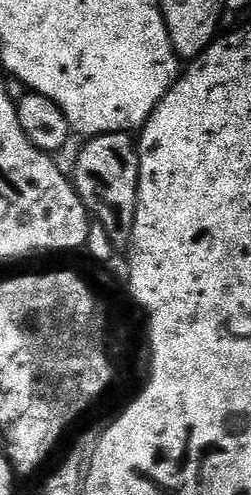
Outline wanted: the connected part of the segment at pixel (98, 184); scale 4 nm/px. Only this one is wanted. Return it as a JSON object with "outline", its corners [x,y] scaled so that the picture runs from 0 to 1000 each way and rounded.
{"outline":[[[478,265],[422,273],[375,273],[307,313],[283,343],[283,368],[311,388],[390,386],[402,402],[450,424],[466,459],[510,469],[530,457],[546,420],[546,368],[554,366],[554,321],[546,289],[526,271]]]}

